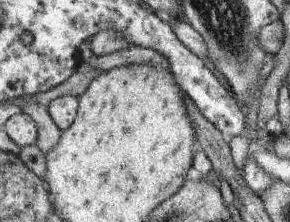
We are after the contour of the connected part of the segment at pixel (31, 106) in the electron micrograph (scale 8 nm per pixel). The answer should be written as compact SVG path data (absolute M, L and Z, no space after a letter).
M28 103L21 108L23 113L29 114L35 120L38 127L36 145L47 155L59 143L62 131L52 120L48 108L43 104Z

